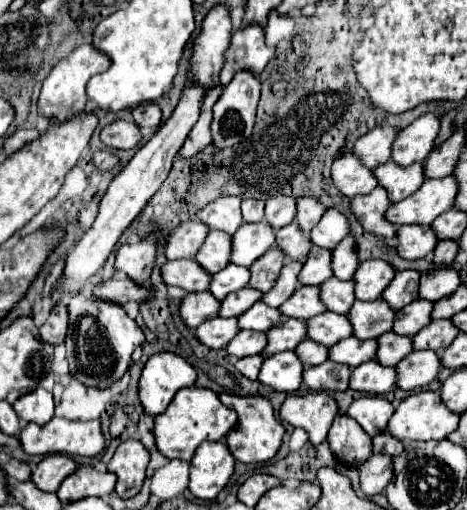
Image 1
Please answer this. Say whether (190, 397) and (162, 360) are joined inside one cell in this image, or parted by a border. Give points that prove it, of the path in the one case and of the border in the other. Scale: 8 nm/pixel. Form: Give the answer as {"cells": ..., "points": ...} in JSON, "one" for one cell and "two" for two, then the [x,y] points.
{"cells":"two","points":[[154,417],[161,414],[168,407],[168,404],[178,393],[178,390],[195,386]]}

